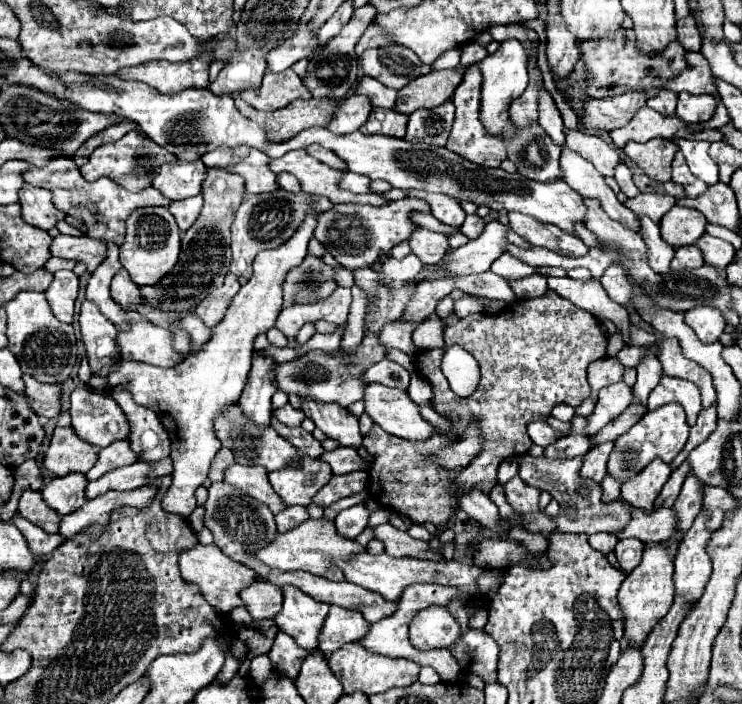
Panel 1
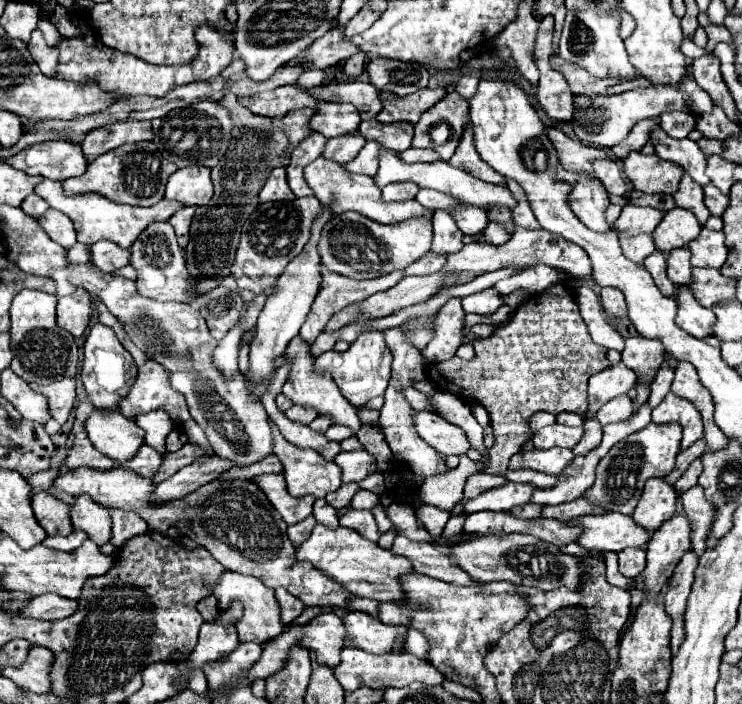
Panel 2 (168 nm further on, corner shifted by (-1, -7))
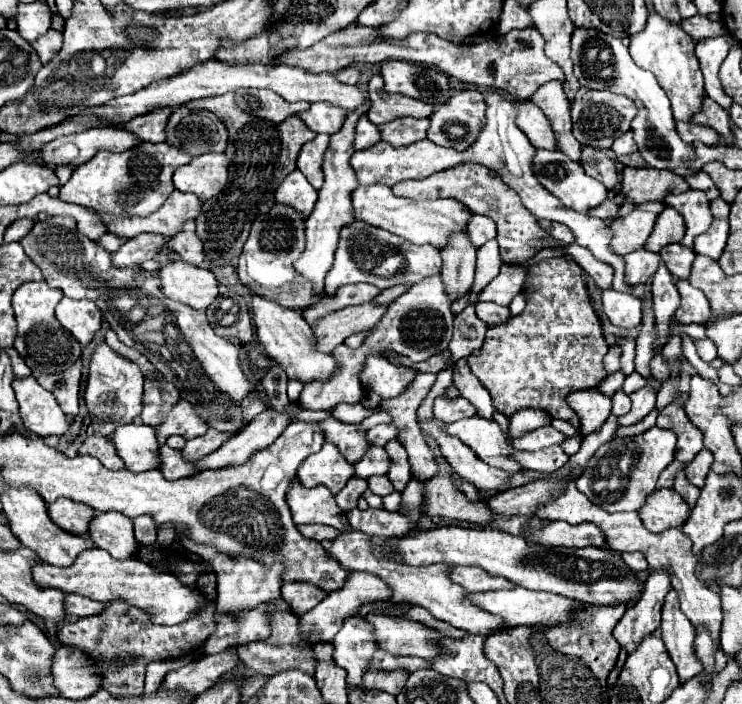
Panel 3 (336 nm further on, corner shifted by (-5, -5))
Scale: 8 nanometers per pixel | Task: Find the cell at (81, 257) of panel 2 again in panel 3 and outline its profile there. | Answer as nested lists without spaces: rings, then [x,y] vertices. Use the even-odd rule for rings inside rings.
[[[106,233],[104,237],[100,237],[98,239],[98,243],[102,245],[102,247],[106,247],[108,251],[118,251],[122,245],[124,245],[124,237],[118,237],[118,235],[114,235],[114,233]]]

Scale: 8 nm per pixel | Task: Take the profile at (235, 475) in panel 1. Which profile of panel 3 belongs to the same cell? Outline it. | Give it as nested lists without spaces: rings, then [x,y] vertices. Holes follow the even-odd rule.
[[[294,481],[288,489],[286,499],[288,499],[292,519],[296,525],[300,525],[300,523],[322,523],[322,525],[336,527],[338,531],[350,529],[350,525],[342,523],[342,519],[340,519],[340,515],[344,511],[336,505],[334,495],[324,485],[306,489],[298,481]]]

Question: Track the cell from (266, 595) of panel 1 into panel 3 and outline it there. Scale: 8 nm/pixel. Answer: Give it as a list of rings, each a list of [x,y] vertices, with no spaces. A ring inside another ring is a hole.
[[[284,583],[284,587],[282,587],[282,599],[286,603],[290,603],[290,607],[294,609],[296,615],[310,611],[324,597],[326,597],[326,593],[320,591],[320,587],[314,587],[312,583]]]

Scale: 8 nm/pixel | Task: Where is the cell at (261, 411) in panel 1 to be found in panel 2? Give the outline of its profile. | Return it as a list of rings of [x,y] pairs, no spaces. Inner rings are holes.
[[[324,207],[324,213],[320,217],[316,217],[314,225],[312,225],[312,237],[308,241],[308,245],[302,249],[300,255],[296,255],[288,267],[284,269],[284,273],[278,277],[276,283],[276,291],[268,297],[260,317],[258,317],[258,325],[256,325],[256,335],[250,341],[250,371],[246,373],[246,385],[250,395],[260,401],[262,395],[268,391],[270,383],[272,383],[272,375],[276,373],[276,359],[280,355],[284,355],[284,351],[288,349],[288,343],[298,335],[310,305],[318,293],[320,287],[320,255],[316,251],[316,243],[320,239],[320,231],[322,227],[328,223],[328,217],[332,217],[332,213],[328,213],[328,207]]]

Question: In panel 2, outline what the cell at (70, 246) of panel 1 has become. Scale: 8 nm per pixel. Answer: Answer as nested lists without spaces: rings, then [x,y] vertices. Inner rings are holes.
[[[96,241],[90,245],[90,263],[104,273],[112,273],[130,261],[130,249],[120,249],[112,241]]]

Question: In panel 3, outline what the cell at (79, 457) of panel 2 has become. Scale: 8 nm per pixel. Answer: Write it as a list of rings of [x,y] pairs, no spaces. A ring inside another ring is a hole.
[[[102,435],[88,437],[82,443],[82,447],[80,447],[78,453],[80,455],[92,455],[92,457],[96,457],[106,469],[122,469],[124,467],[124,461],[118,457],[116,447],[112,445],[112,441],[106,439],[106,437],[102,437]]]

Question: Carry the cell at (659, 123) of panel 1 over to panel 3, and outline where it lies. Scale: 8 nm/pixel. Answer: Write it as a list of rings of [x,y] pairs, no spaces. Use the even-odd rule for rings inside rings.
[[[628,131],[628,133],[624,133],[620,139],[616,139],[614,145],[612,145],[612,151],[614,151],[616,155],[630,155],[630,153],[634,153],[634,151],[636,151],[636,143],[634,143],[632,133]]]

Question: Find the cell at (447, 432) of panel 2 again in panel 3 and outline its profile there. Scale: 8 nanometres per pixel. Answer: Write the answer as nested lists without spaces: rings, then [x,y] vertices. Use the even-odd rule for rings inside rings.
[[[460,419],[456,423],[450,423],[446,431],[466,441],[466,445],[472,447],[472,451],[476,451],[476,455],[480,455],[480,459],[484,459],[492,467],[498,467],[506,473],[516,473],[522,469],[522,465],[512,457],[514,447],[494,419]]]

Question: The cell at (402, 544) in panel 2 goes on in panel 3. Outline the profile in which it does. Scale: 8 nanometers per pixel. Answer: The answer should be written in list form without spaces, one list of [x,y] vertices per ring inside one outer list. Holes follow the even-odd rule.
[[[472,565],[472,567],[454,567],[452,581],[460,583],[470,593],[484,593],[484,591],[498,591],[498,589],[512,589],[514,583],[508,583],[504,577],[490,575],[488,571]]]

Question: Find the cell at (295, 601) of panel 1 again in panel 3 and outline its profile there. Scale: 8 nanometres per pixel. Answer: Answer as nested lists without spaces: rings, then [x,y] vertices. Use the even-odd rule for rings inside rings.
[[[364,617],[346,619],[342,629],[332,641],[334,661],[346,669],[348,683],[360,685],[362,675],[368,671],[374,651],[378,649],[374,627]]]

